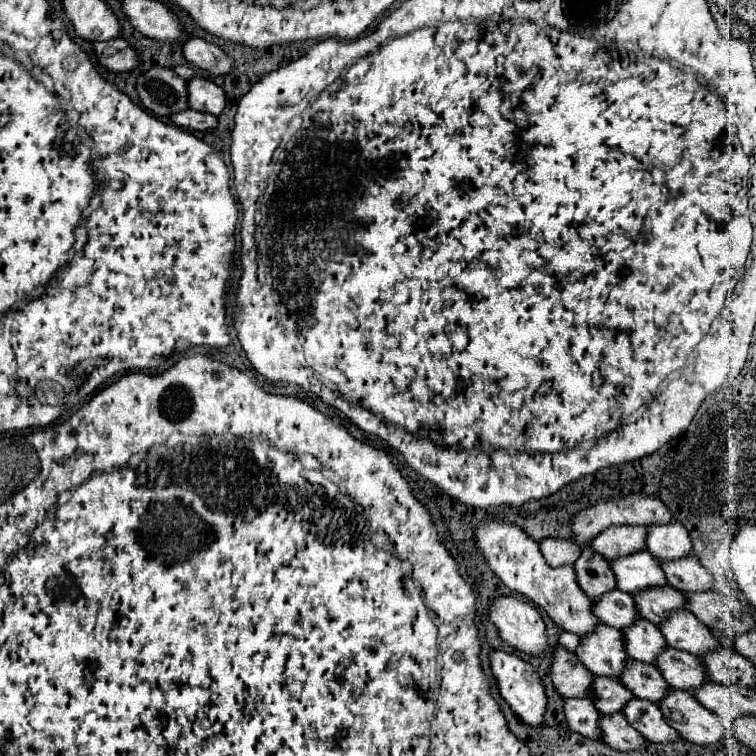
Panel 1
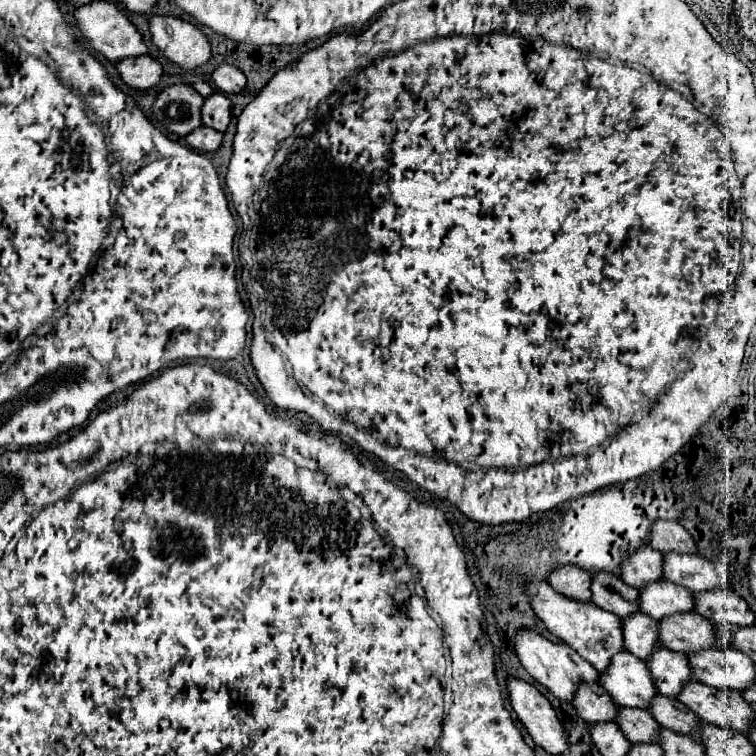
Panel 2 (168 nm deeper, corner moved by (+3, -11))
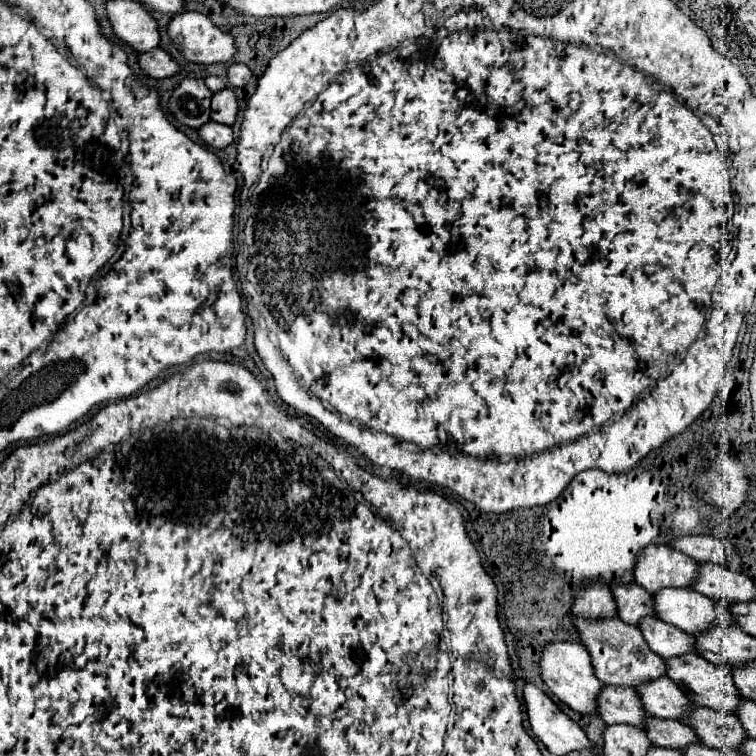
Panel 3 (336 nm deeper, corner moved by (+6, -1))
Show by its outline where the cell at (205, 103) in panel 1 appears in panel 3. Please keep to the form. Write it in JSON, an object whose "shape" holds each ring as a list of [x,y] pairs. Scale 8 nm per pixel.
{"shape":[[[229,87],[211,97],[211,119],[217,123],[231,125],[237,117],[237,109],[237,97]]]}

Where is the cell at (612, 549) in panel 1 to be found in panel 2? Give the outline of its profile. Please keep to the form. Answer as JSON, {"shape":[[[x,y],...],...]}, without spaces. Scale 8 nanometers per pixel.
{"shape":[[[642,547],[636,555],[628,555],[622,571],[624,583],[632,587],[644,587],[648,583],[664,581],[664,555],[652,547]]]}

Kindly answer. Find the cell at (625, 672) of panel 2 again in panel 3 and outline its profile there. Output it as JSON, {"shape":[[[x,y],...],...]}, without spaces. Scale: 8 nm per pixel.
{"shape":[[[659,677],[657,681],[649,681],[649,685],[637,687],[637,695],[641,697],[641,705],[647,715],[661,719],[683,721],[683,717],[693,707],[691,699],[669,677]]]}

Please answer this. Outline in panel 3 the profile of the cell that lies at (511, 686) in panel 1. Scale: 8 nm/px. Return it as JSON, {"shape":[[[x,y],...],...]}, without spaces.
{"shape":[[[525,683],[523,701],[527,705],[529,725],[535,737],[553,753],[567,755],[573,749],[597,749],[585,731],[571,721],[539,687]]]}

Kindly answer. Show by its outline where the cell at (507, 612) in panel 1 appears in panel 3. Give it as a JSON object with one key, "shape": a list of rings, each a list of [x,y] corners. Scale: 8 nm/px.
{"shape":[[[553,641],[545,645],[539,659],[539,671],[543,683],[551,689],[551,693],[565,705],[569,705],[577,713],[595,713],[595,697],[603,683],[595,677],[589,653],[581,643],[567,643],[567,641]]]}

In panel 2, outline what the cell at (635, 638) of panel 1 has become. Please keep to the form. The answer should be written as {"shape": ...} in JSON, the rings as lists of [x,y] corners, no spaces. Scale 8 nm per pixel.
{"shape":[[[664,647],[656,655],[652,655],[648,667],[656,679],[658,691],[662,695],[668,695],[670,699],[676,699],[682,687],[692,681],[692,667],[688,663],[688,655],[680,655]]]}

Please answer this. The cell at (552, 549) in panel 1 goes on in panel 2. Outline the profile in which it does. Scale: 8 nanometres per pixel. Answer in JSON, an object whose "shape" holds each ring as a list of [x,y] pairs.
{"shape":[[[560,567],[554,573],[550,573],[548,583],[562,595],[576,599],[580,603],[592,603],[592,591],[590,591],[592,575],[586,571],[580,571],[578,567]]]}

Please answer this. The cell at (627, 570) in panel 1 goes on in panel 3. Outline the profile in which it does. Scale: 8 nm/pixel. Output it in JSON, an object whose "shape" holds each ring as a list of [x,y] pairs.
{"shape":[[[665,587],[653,595],[655,615],[685,633],[697,633],[711,625],[719,625],[715,603],[697,593],[693,587],[673,589]]]}

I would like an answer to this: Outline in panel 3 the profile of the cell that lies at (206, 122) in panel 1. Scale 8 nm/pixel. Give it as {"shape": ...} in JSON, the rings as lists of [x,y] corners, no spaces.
{"shape":[[[209,121],[205,127],[197,129],[197,133],[199,133],[199,137],[201,137],[207,145],[211,145],[211,147],[215,147],[215,149],[223,149],[223,147],[227,147],[227,145],[233,141],[233,131],[231,131],[231,127],[221,125],[221,123],[215,123],[215,121]]]}

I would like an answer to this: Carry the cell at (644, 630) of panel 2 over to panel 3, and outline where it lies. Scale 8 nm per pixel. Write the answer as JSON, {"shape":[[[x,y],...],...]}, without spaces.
{"shape":[[[643,617],[641,625],[637,625],[653,653],[659,657],[675,657],[689,651],[695,651],[695,641],[689,633],[681,633],[675,625],[669,625],[657,617]]]}

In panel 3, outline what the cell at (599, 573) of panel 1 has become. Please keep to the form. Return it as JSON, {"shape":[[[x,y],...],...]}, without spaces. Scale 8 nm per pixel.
{"shape":[[[609,585],[609,589],[615,597],[619,617],[625,623],[637,625],[641,617],[653,615],[653,595],[645,593],[641,585]]]}

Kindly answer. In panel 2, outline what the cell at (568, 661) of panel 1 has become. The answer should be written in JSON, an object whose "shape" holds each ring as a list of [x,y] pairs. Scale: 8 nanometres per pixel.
{"shape":[[[582,683],[576,691],[576,699],[572,701],[572,705],[578,711],[578,715],[588,723],[614,721],[618,715],[618,705],[598,683]]]}

